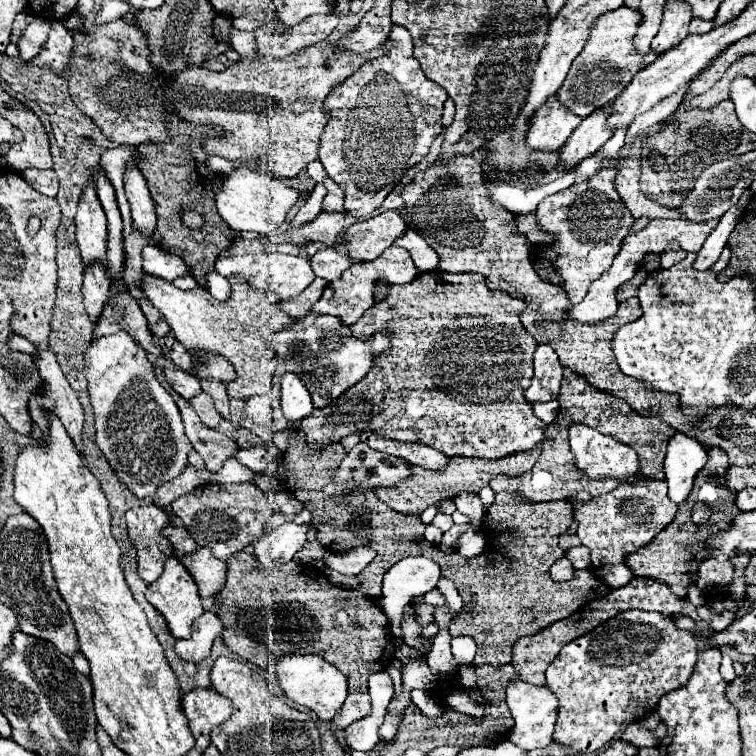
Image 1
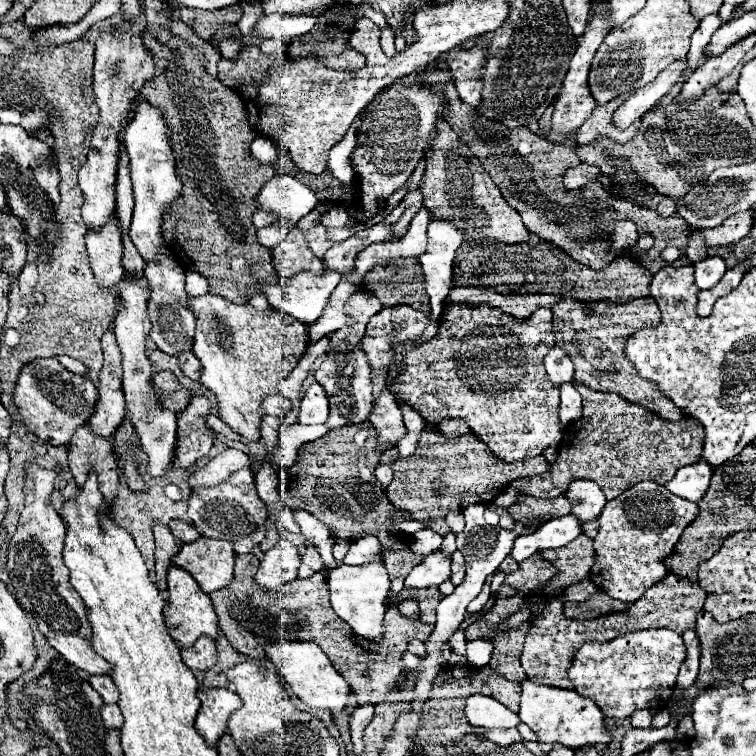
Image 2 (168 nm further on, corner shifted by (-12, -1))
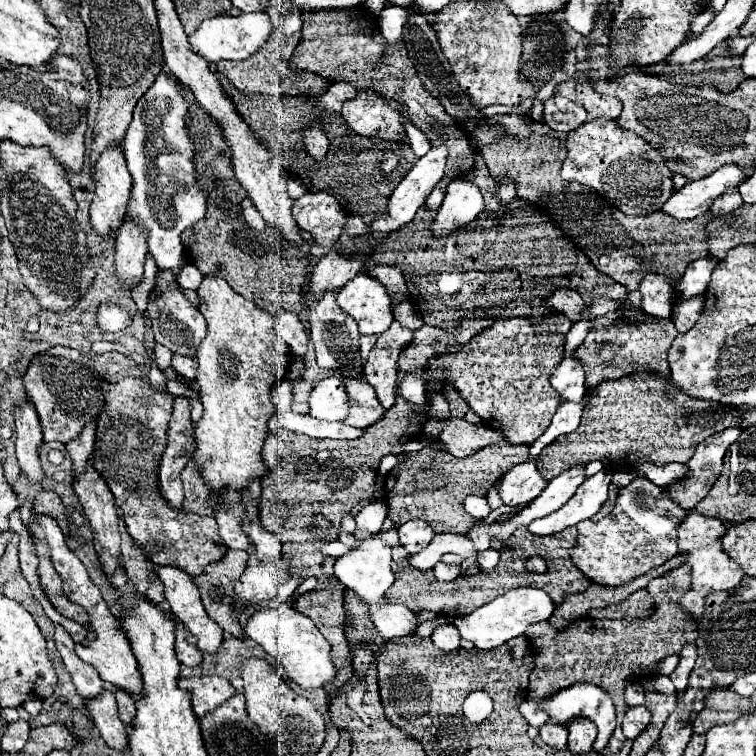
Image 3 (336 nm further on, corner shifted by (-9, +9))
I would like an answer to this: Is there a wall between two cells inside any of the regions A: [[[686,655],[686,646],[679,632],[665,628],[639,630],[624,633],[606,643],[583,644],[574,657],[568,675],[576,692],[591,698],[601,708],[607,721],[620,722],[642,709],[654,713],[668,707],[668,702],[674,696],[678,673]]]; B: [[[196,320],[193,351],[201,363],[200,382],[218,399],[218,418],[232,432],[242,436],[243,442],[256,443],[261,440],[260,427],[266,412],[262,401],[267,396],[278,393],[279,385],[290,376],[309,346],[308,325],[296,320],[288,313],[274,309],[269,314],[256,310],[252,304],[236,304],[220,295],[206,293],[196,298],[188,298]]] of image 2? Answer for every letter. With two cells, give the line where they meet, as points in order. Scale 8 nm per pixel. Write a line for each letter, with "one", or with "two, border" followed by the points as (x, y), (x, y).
A: one
B: one

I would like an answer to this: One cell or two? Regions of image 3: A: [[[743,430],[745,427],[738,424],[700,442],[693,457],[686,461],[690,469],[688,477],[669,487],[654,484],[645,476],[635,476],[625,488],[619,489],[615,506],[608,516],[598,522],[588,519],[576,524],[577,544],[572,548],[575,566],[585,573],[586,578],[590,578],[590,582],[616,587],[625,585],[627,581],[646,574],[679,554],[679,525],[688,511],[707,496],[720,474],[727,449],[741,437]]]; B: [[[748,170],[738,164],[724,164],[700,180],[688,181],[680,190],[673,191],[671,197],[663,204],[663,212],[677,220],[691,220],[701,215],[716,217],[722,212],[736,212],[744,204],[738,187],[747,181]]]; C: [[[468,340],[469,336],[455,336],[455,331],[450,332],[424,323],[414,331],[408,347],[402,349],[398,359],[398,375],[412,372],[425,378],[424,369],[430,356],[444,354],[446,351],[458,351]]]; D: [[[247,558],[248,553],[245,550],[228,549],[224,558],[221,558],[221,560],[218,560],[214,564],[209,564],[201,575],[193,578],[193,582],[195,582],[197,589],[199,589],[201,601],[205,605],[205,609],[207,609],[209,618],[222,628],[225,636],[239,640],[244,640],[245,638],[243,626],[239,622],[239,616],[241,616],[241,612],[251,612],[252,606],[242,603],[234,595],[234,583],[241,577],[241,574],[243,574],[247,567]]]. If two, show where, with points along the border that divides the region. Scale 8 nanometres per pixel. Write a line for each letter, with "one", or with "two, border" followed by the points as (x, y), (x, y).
A: two, border (665, 488), (665, 492), (670, 497), (688, 510)
B: two, border (737, 189), (732, 188), (723, 193), (711, 205), (710, 215)
C: one
D: one

